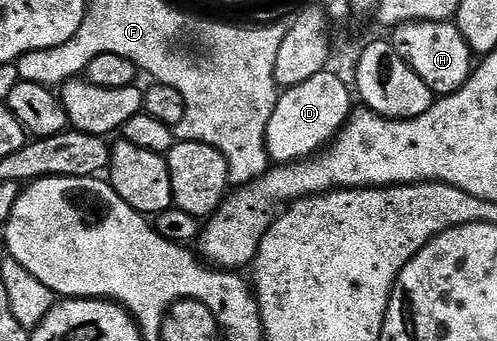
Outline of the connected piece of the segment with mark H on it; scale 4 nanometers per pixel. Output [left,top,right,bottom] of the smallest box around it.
[388,20,472,97]

